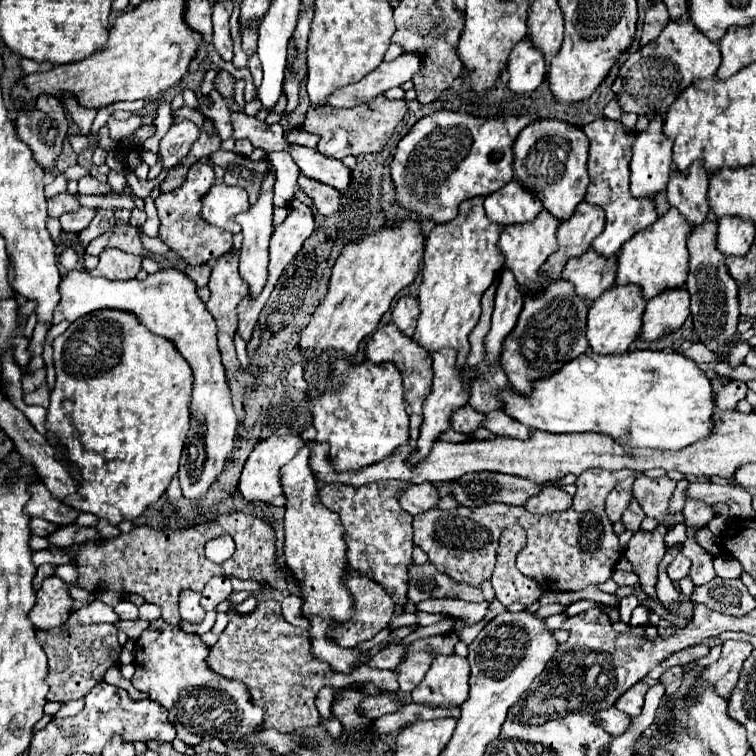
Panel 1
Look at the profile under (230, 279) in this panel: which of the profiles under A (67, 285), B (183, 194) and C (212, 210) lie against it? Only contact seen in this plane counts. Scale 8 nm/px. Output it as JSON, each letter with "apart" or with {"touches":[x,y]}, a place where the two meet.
{"A":{"touches":[217,339]},"B":{"touches":[221,255]},"C":"apart"}

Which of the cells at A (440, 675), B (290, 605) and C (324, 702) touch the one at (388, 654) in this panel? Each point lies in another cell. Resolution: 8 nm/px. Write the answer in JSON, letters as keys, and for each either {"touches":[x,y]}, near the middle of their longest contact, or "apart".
{"A":"apart","B":"apart","C":"apart"}

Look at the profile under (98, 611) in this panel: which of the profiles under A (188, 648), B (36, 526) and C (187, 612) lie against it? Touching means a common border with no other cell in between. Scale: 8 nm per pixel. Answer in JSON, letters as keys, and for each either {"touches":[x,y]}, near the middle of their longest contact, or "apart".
{"A":"apart","B":"apart","C":"apart"}

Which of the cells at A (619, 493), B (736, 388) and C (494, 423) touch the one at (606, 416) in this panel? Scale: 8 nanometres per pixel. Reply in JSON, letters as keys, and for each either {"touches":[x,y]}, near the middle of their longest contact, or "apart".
{"A":"apart","B":{"touches":[715,398]},"C":{"touches":[517,420]}}

